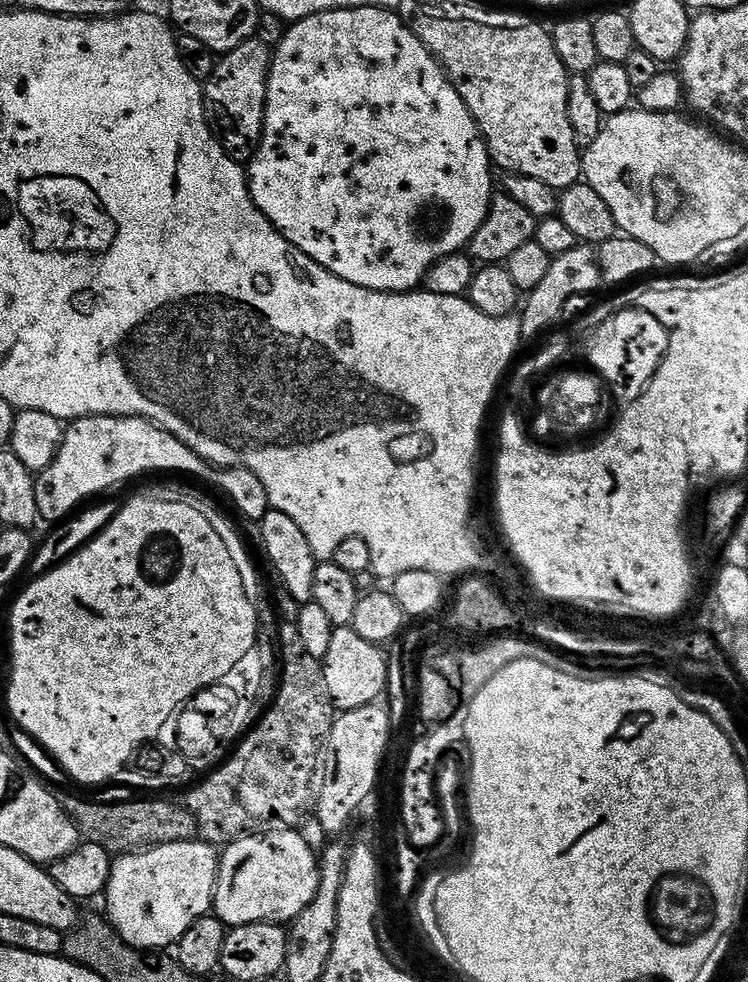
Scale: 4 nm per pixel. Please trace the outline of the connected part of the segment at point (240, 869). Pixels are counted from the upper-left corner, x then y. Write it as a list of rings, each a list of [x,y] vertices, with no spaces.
[[[284,836],[277,838],[273,844],[264,844],[256,848],[248,857],[240,848],[228,848],[222,852],[216,874],[216,895],[214,897],[214,916],[221,925],[233,929],[249,924],[279,924],[288,926],[300,918],[303,911],[315,902],[315,896],[320,893],[320,873],[317,865],[312,865],[310,857],[300,854],[296,844],[288,844]]]

